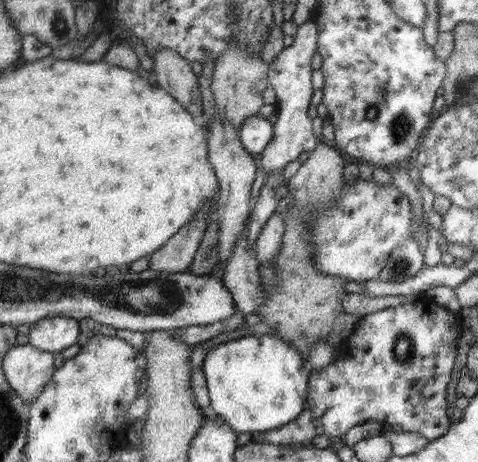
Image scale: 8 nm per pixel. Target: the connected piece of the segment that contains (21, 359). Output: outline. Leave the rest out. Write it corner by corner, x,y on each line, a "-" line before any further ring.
24,340
4,356
3,368
8,384
25,403
30,403
39,398
54,378
58,362
56,354
36,349

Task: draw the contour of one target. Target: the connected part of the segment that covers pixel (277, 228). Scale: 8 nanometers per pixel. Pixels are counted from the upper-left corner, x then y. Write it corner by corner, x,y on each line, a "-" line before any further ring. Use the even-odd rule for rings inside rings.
274,214
271,220
262,228
258,240
256,240
255,256
259,264
270,264
280,253
283,236
285,234
285,222
279,215

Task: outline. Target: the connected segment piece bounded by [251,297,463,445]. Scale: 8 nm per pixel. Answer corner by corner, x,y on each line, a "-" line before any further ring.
419,297
413,303
402,303
362,316
356,322
352,334
336,345
338,358
334,363
311,371
310,394
307,396
302,414
276,430
252,434
251,440
280,445
309,444
315,436
328,436
334,444
352,427
367,422
384,422
404,432
417,432
428,441
439,439
447,434
451,426
446,411
448,410
446,390
451,382
451,372
462,328
462,320
456,314
424,297

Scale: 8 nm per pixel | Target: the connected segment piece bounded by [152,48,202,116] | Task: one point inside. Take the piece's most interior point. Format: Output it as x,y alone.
173,73

